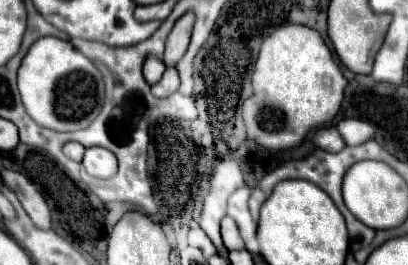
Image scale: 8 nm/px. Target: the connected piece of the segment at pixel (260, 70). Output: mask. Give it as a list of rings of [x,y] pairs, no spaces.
[[[286,24],[286,26],[278,26],[262,42],[258,60],[254,64],[252,86],[254,86],[254,94],[238,106],[246,126],[246,138],[266,150],[288,150],[300,146],[310,130],[334,120],[342,104],[346,78],[342,76],[338,64],[332,58],[332,52],[328,50],[328,46],[324,44],[322,36],[316,30],[300,24]]]

